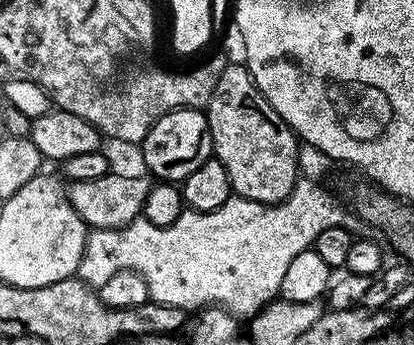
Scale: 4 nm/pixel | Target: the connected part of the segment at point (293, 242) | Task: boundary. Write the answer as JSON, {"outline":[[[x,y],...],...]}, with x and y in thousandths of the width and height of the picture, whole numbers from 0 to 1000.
{"outline":[[[727,510],[696,574],[669,594],[635,594],[599,571],[563,565],[517,612],[447,612],[401,658],[372,658],[372,646],[331,635],[290,664],[222,664],[213,701],[203,707],[188,800],[217,829],[244,832],[266,820],[290,780],[312,780],[353,809],[357,858],[379,884],[408,884],[447,901],[529,890],[572,922],[606,925],[676,861],[681,809],[700,762],[729,728],[756,719],[768,681],[778,681],[787,658],[826,658],[855,681],[872,672],[874,643],[848,603],[831,597],[829,606],[778,539],[754,525],[761,522],[751,510]]]}

